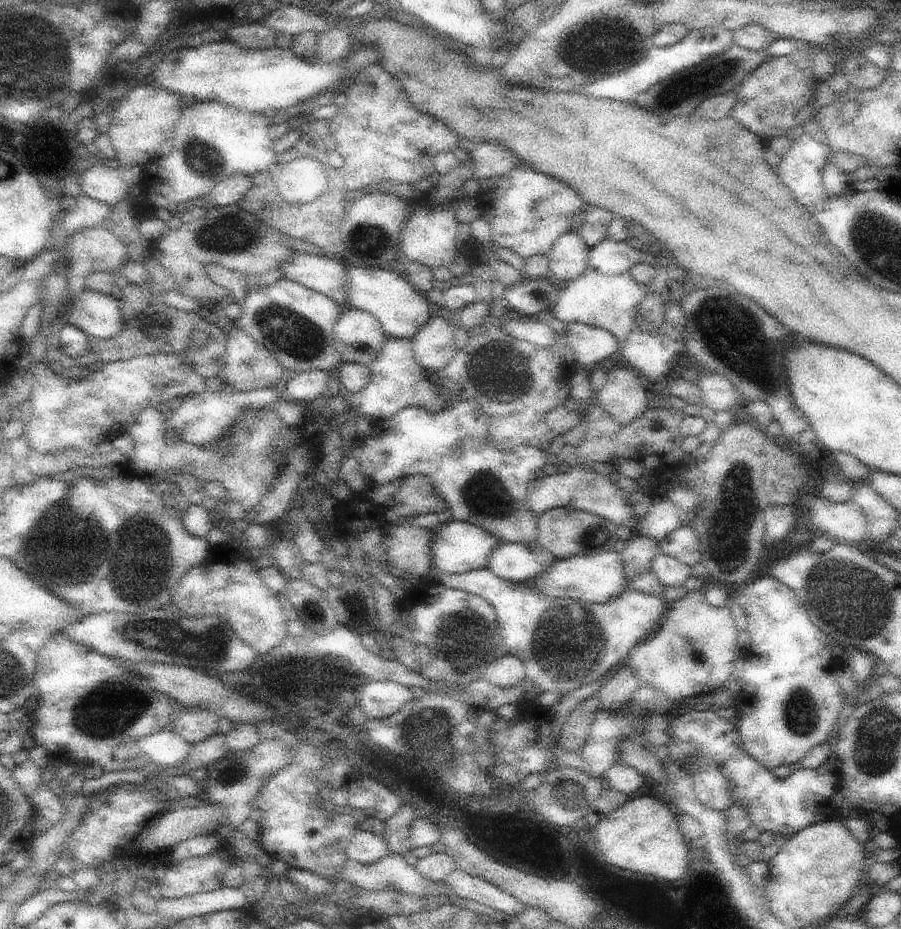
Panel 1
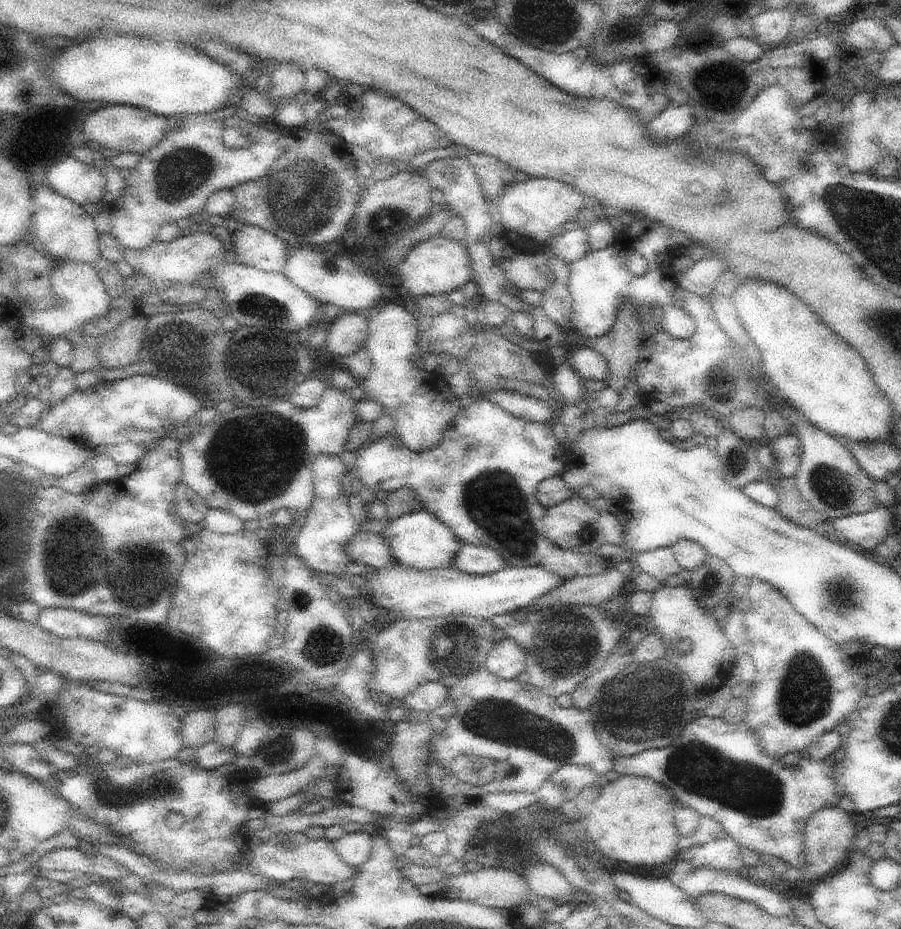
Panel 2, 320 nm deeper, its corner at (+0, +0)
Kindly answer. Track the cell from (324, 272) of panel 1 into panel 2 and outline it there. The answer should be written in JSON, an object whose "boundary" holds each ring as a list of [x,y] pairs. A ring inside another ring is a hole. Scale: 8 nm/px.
{"boundary":[[[252,223],[232,225],[232,250],[238,262],[266,272],[283,272],[288,258],[286,241]]]}

